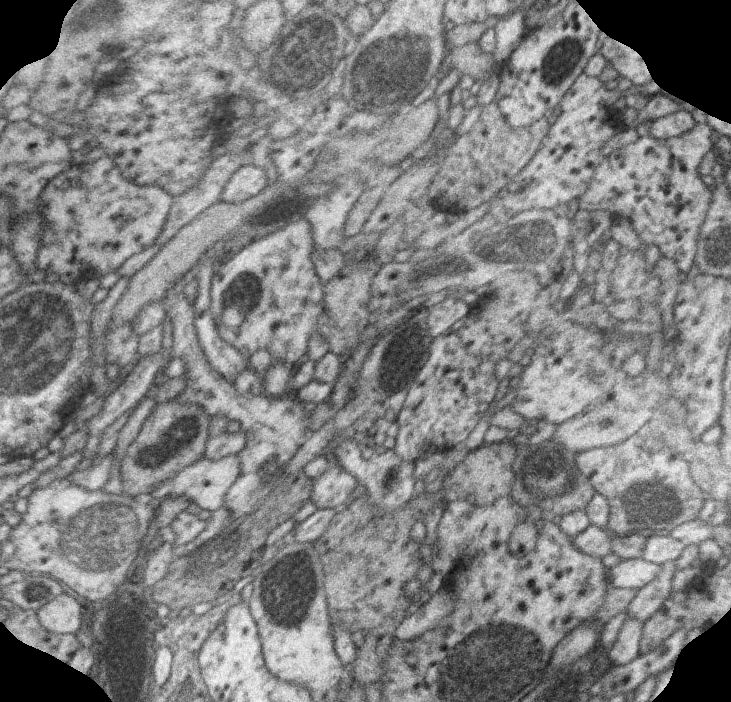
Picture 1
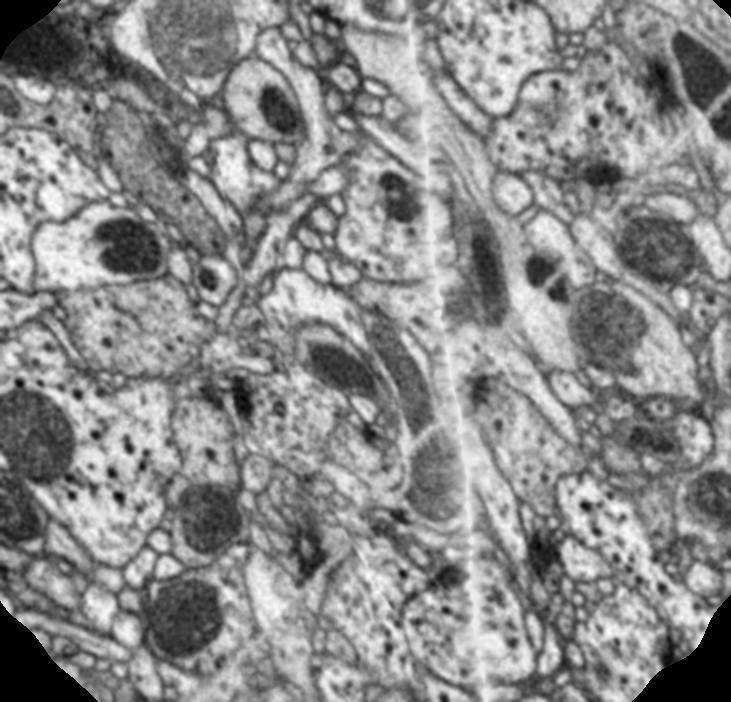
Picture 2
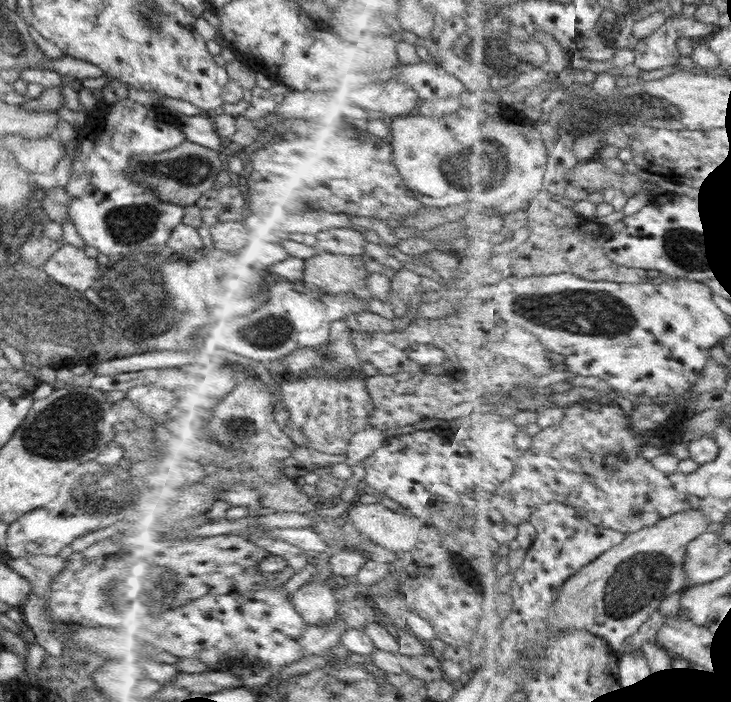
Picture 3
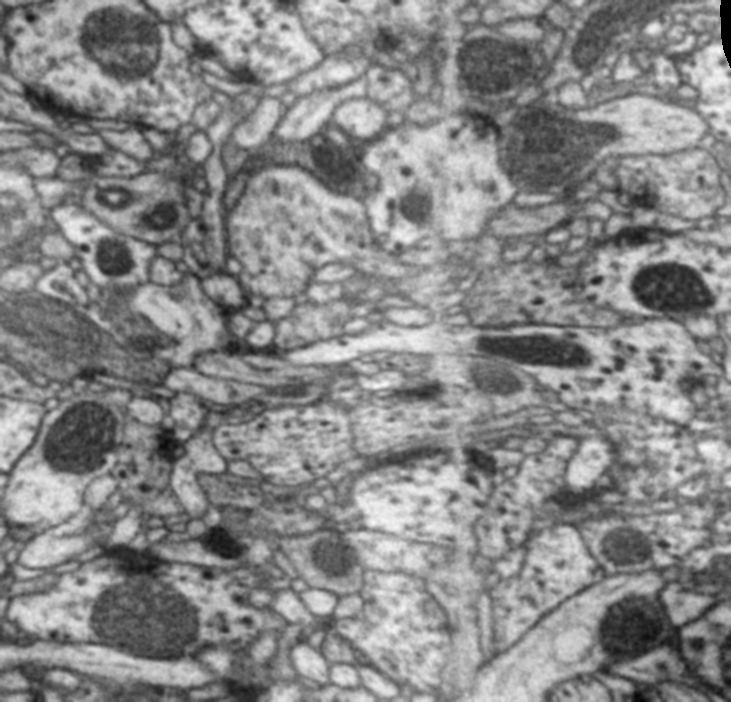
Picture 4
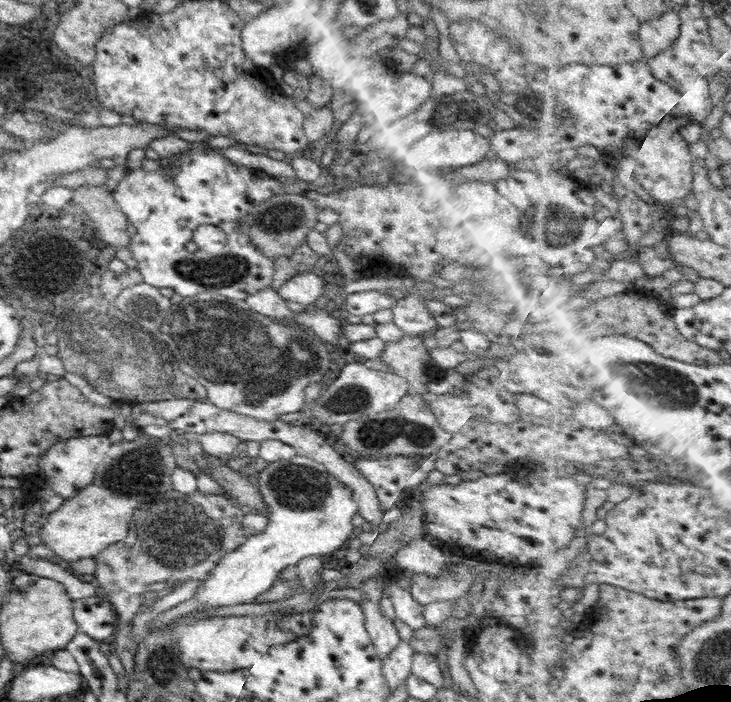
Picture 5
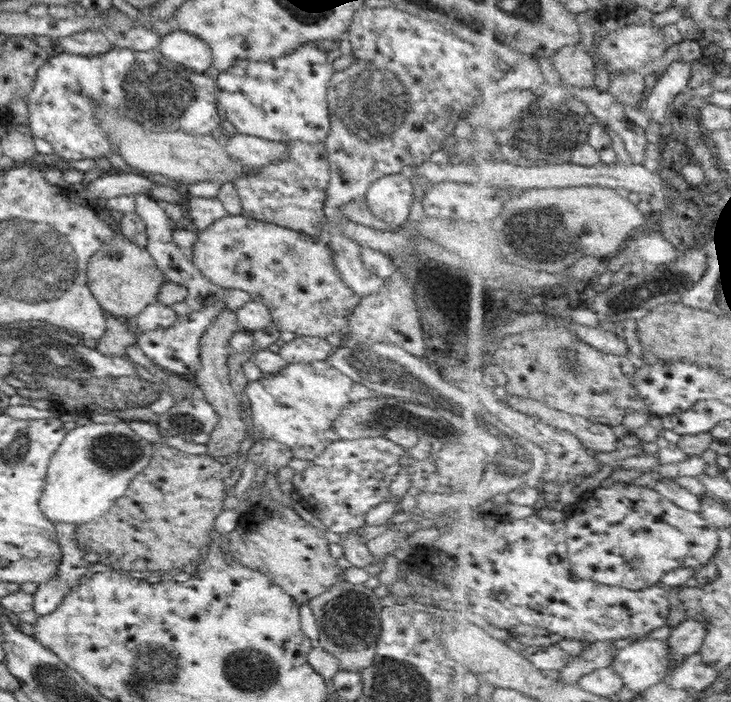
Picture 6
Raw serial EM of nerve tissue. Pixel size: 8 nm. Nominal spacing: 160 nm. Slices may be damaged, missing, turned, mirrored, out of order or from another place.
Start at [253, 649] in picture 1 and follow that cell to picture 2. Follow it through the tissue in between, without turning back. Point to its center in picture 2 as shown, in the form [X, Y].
[35, 176]

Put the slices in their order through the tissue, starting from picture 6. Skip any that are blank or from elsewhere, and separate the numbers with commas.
6, 2, 1, 4, 3, 5

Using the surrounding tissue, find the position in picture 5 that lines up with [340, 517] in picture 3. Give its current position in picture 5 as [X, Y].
[408, 560]

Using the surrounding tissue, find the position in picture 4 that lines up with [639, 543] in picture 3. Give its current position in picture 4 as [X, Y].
[634, 580]

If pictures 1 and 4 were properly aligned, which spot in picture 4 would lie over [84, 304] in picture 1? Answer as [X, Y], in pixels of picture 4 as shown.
[179, 65]

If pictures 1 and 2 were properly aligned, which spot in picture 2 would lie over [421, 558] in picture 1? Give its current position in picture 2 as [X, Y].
[139, 380]

